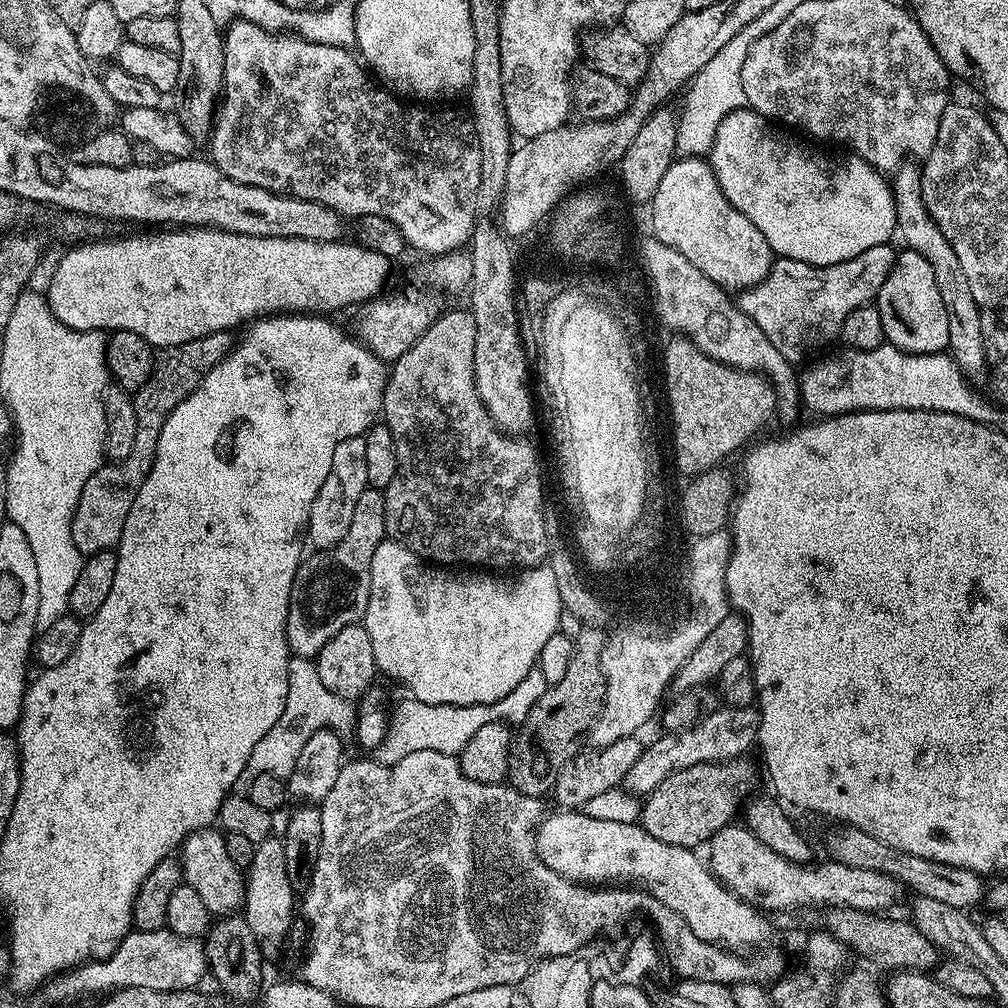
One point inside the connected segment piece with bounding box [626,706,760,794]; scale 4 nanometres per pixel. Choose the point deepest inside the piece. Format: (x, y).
(724, 733)

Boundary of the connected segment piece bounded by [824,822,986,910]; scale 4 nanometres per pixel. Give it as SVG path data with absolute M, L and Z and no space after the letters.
M836 822L828 827L832 828L824 832L824 848L837 864L858 866L858 870L882 870L902 881L907 887L909 884L916 891L914 893L917 897L925 896L965 910L971 909L971 904L976 904L979 900L981 903L985 895L986 884L978 872L899 852L894 846L886 846L886 842L874 838L874 834L866 834L866 830L858 830L858 826L853 824Z

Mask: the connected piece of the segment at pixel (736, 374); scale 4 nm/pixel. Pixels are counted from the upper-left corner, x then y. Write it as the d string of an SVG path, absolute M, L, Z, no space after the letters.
M672 338L667 343L668 410L676 420L680 466L694 472L717 456L731 457L768 419L773 419L776 391L760 373L726 366L698 350L691 340Z

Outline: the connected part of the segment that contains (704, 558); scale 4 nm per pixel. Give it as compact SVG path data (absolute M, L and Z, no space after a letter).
M722 535L708 536L696 544L693 557L695 591L696 600L701 602L701 609L694 614L688 628L665 641L664 620L636 622L630 628L622 630L612 640L612 644L604 649L606 694L600 717L592 723L590 733L592 748L605 748L618 742L618 738L636 736L639 728L652 715L654 717L657 715L664 691L675 681L676 672L682 670L682 666L686 666L686 658L690 658L690 654L702 646L702 638L706 638L706 634L710 634L710 630L714 630L714 626L718 626L722 618L730 615L726 570L731 553L732 545Z

